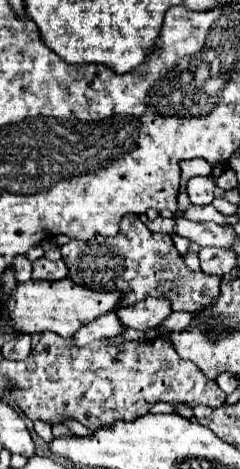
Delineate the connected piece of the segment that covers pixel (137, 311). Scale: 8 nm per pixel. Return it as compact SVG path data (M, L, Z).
M147 297L131 307L117 309L117 317L123 327L141 331L161 325L161 321L169 315L171 315L171 305L167 303L167 299L155 299L155 297Z

